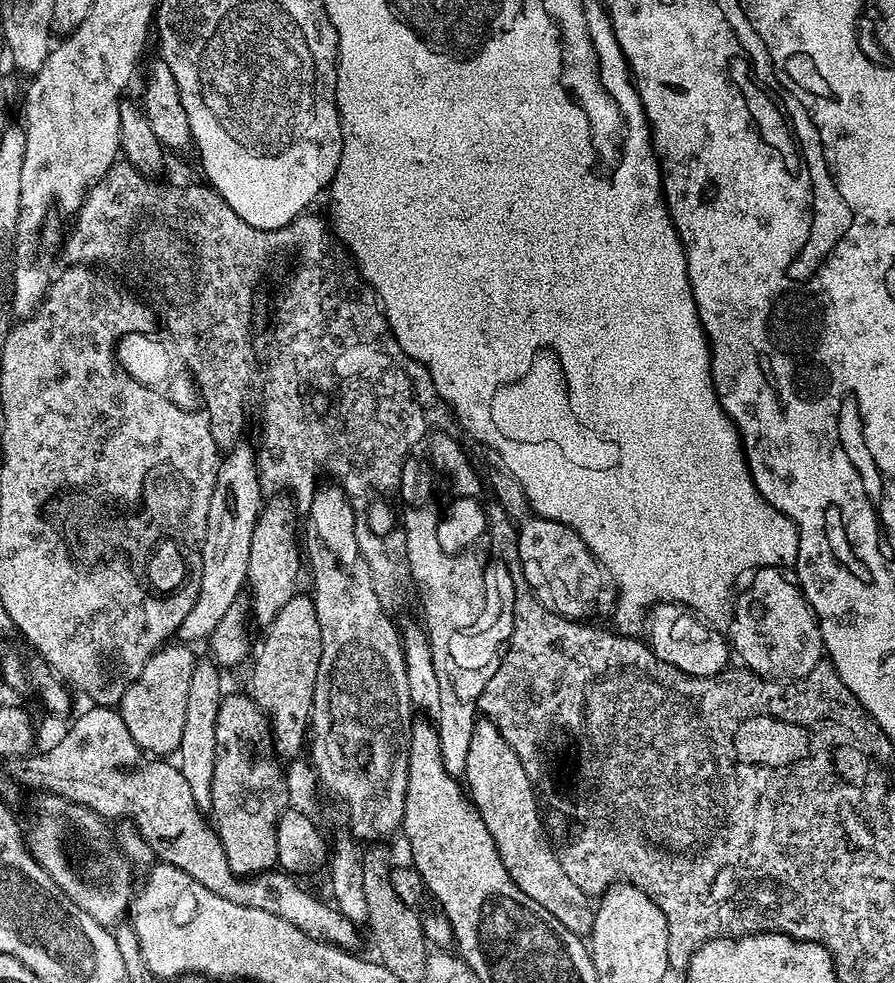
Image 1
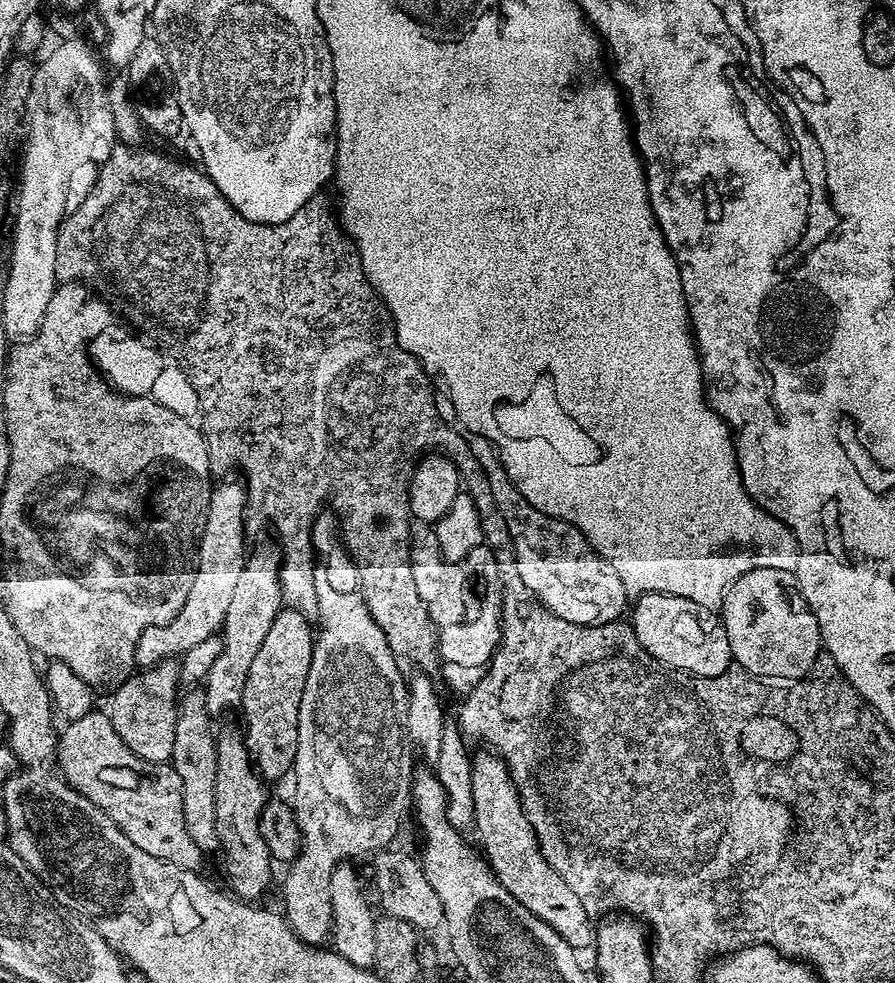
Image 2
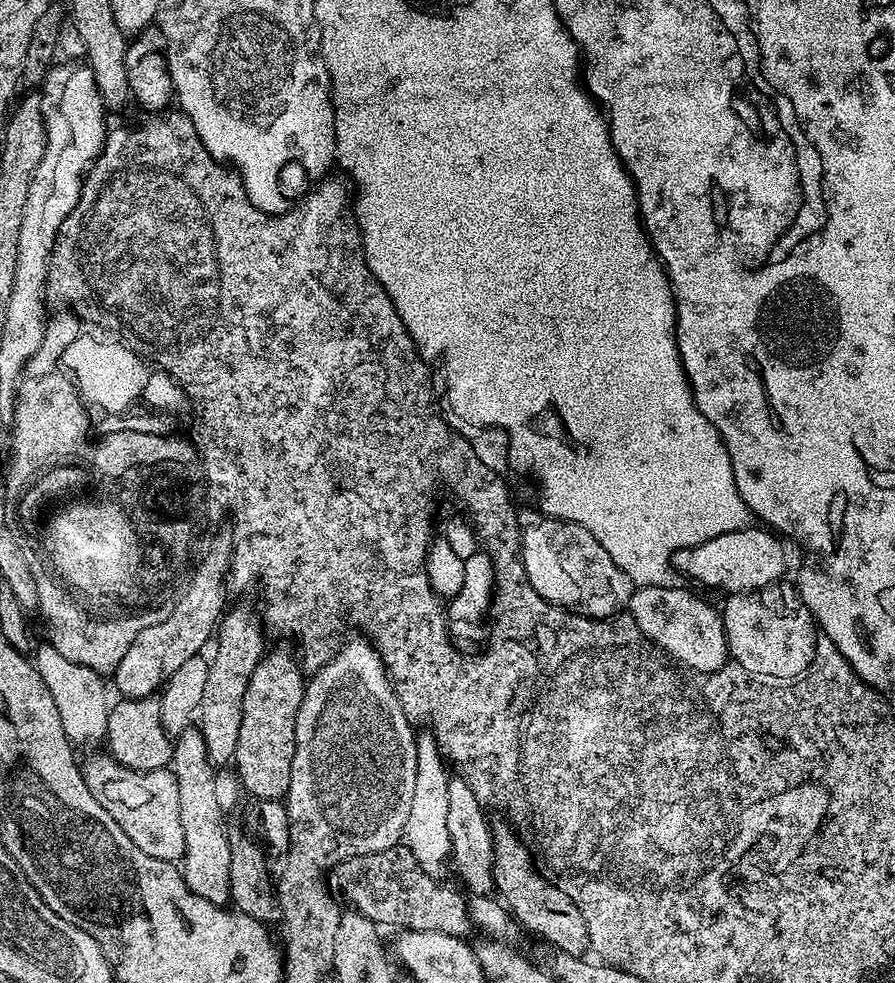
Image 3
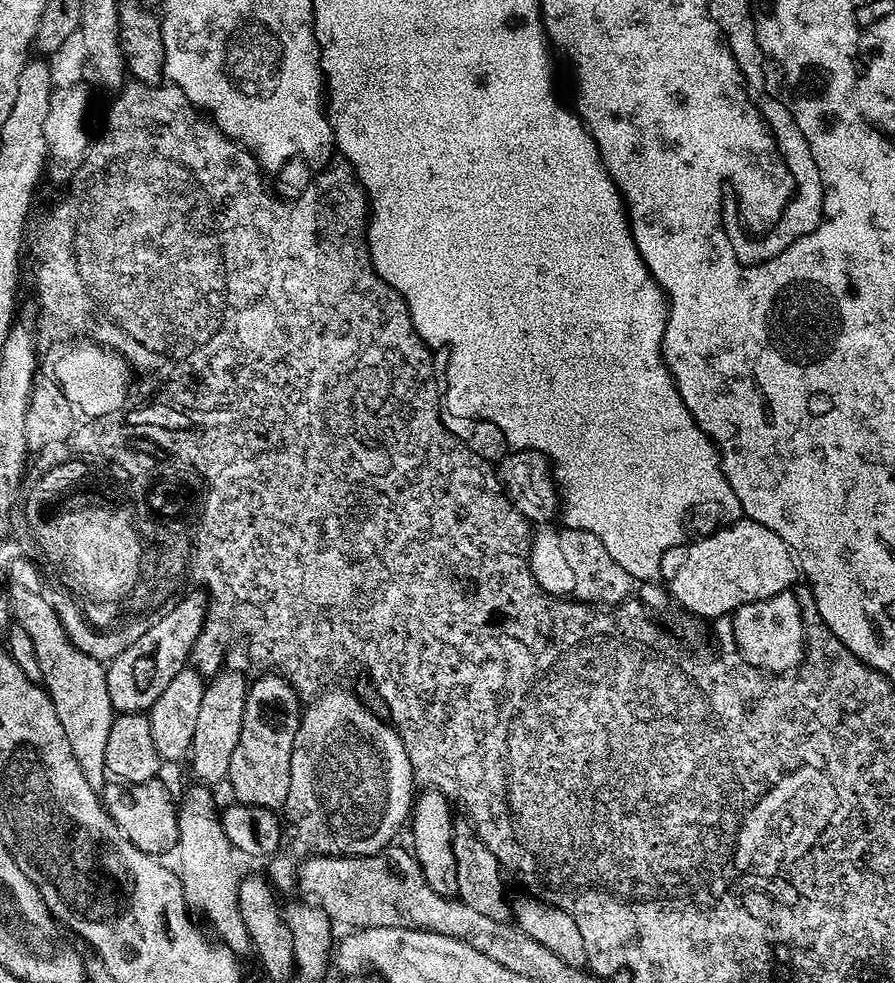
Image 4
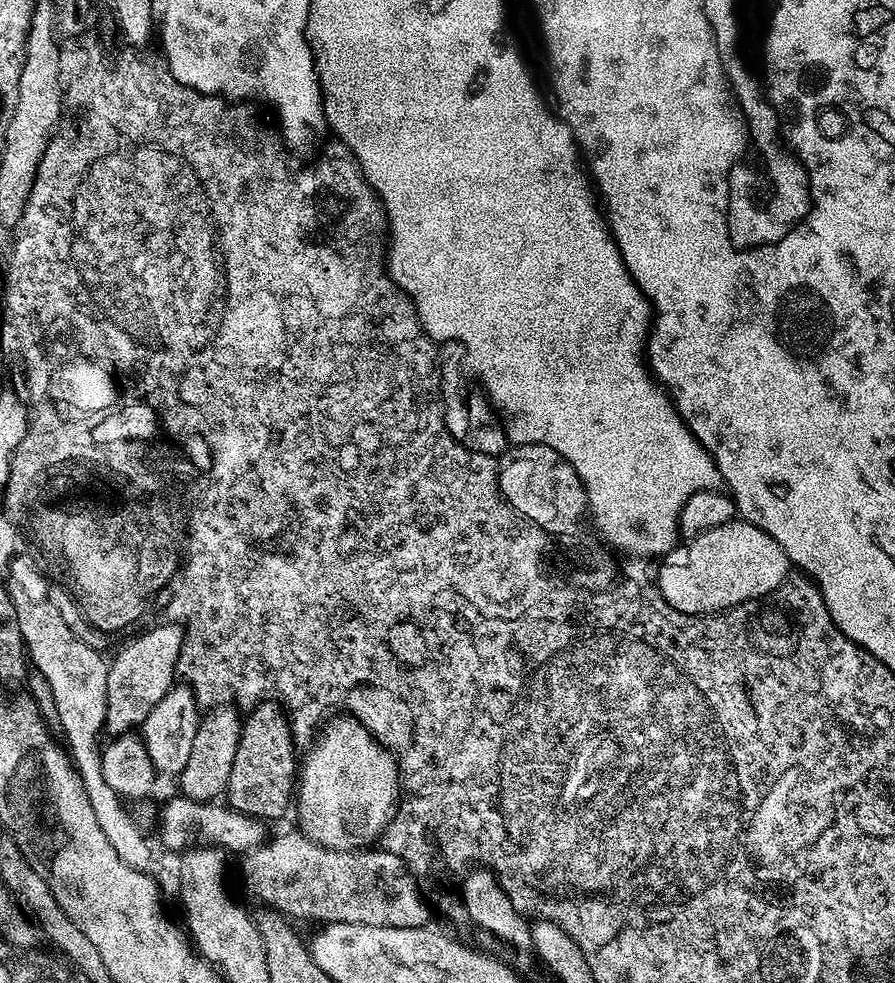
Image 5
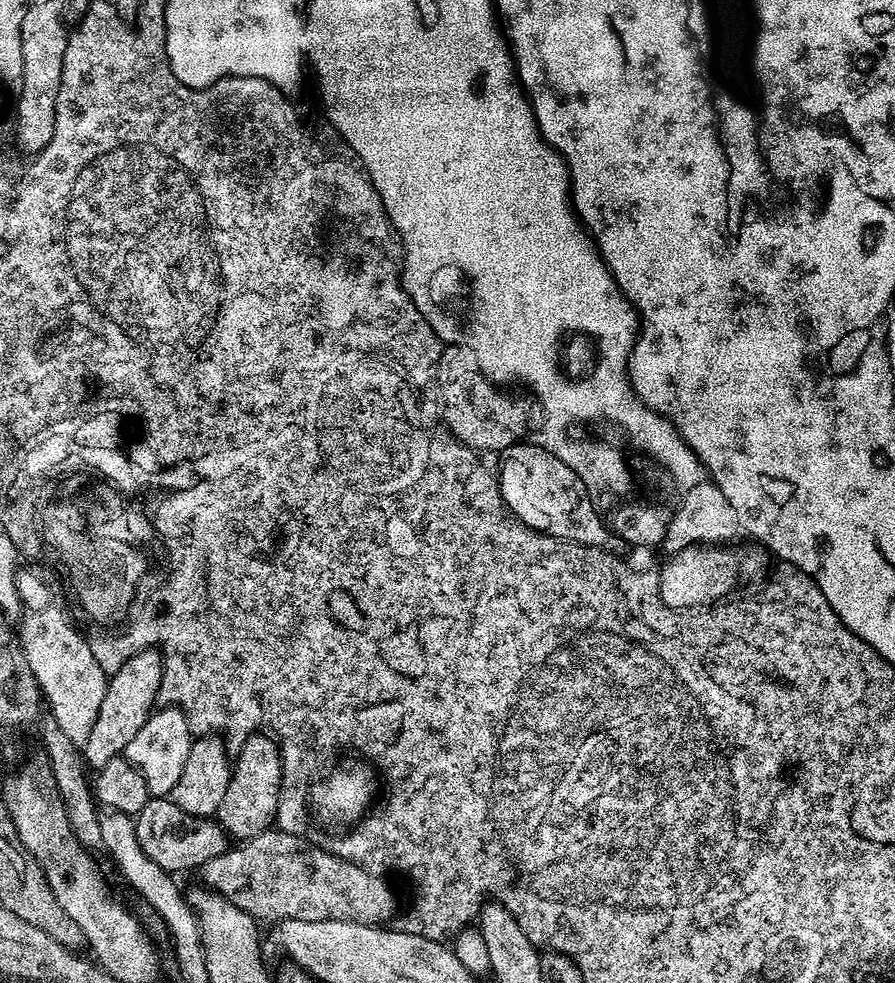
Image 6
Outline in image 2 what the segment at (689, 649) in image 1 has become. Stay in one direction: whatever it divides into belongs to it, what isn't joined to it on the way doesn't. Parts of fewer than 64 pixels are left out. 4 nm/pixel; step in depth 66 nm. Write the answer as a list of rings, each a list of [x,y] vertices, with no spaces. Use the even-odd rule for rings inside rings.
[[[646,592],[635,599],[631,612],[630,623],[639,644],[661,665],[698,677],[720,677],[733,665],[734,661],[725,626],[721,617],[713,609],[704,607],[701,603],[694,602],[693,599],[682,598],[680,595]]]

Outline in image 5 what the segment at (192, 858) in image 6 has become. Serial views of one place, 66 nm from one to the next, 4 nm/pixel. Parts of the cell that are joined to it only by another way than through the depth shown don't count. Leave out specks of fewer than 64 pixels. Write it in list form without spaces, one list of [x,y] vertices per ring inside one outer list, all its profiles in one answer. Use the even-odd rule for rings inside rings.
[[[183,794],[175,795],[163,806],[158,826],[160,840],[170,850],[185,851],[193,843],[192,833],[201,839],[201,843],[223,848],[230,854],[247,854],[253,848],[260,847],[268,838],[267,825],[256,817],[234,811],[220,802],[192,800]]]

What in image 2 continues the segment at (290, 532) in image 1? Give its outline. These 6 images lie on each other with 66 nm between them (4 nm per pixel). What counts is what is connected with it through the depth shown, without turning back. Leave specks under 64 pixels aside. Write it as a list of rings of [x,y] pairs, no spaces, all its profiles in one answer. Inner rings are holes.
[[[260,548],[253,556],[251,553],[245,559],[242,575],[238,578],[230,601],[230,610],[226,610],[220,653],[214,660],[214,666],[210,666],[207,680],[202,684],[208,711],[213,714],[224,712],[227,708],[240,708],[242,690],[246,686],[246,674],[250,674],[250,662],[254,662],[258,649],[270,631],[270,625],[286,604],[284,587],[280,584],[281,563],[281,553],[271,552],[268,548]]]

